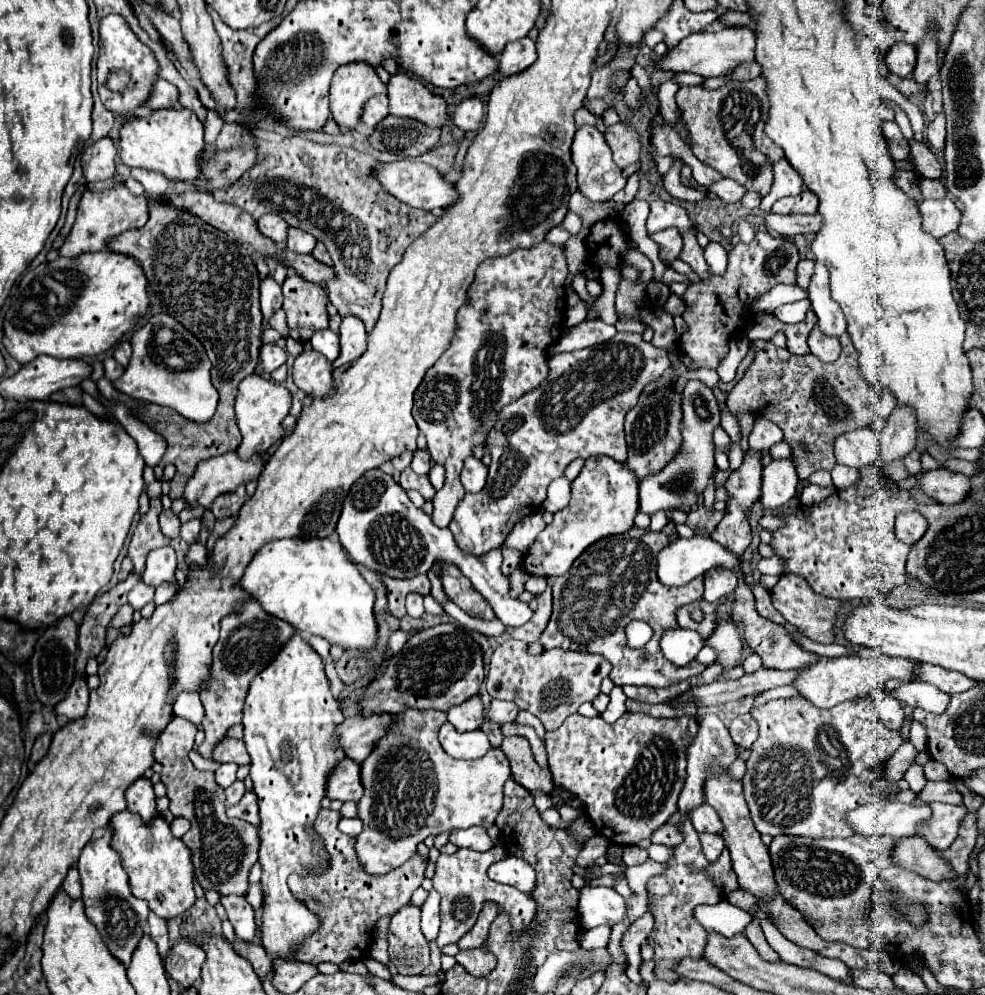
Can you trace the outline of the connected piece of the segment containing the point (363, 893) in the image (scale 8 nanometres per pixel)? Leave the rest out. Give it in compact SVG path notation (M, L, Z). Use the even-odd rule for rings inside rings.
M326 808L318 812L318 818L312 824L314 832L324 842L324 848L328 852L324 872L308 876L294 874L288 878L288 886L294 898L304 902L304 906L308 906L318 918L322 918L318 930L310 934L300 946L296 946L294 958L298 962L342 964L346 960L360 960L366 954L368 946L372 946L376 922L382 916L392 916L394 912L398 912L398 908L406 906L412 892L424 880L426 864L418 854L410 862L406 862L406 866L400 866L390 874L370 878L370 874L362 872L362 866L358 866L358 860L354 858L354 838L342 834L338 830L338 822L340 812Z

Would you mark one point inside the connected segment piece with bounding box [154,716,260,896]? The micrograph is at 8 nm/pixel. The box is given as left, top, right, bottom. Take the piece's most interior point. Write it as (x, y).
(224, 849)

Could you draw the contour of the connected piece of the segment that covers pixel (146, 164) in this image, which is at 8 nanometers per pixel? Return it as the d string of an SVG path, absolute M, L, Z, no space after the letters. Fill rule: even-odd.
M156 80L152 86L152 94L146 100L148 108L154 112L150 116L132 118L122 124L118 154L122 164L134 168L150 168L164 174L168 180L184 180L194 182L198 178L198 154L204 148L204 124L198 122L192 110L178 106L178 90L170 86L166 80ZM160 108L160 110L156 110ZM180 108L180 110L174 110Z

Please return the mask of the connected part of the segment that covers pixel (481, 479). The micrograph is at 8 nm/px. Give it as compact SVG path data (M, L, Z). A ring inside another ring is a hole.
M468 456L464 460L464 468L460 474L460 480L462 480L466 492L482 490L482 486L486 484L486 474L488 474L488 468L480 460L476 460L474 456Z

